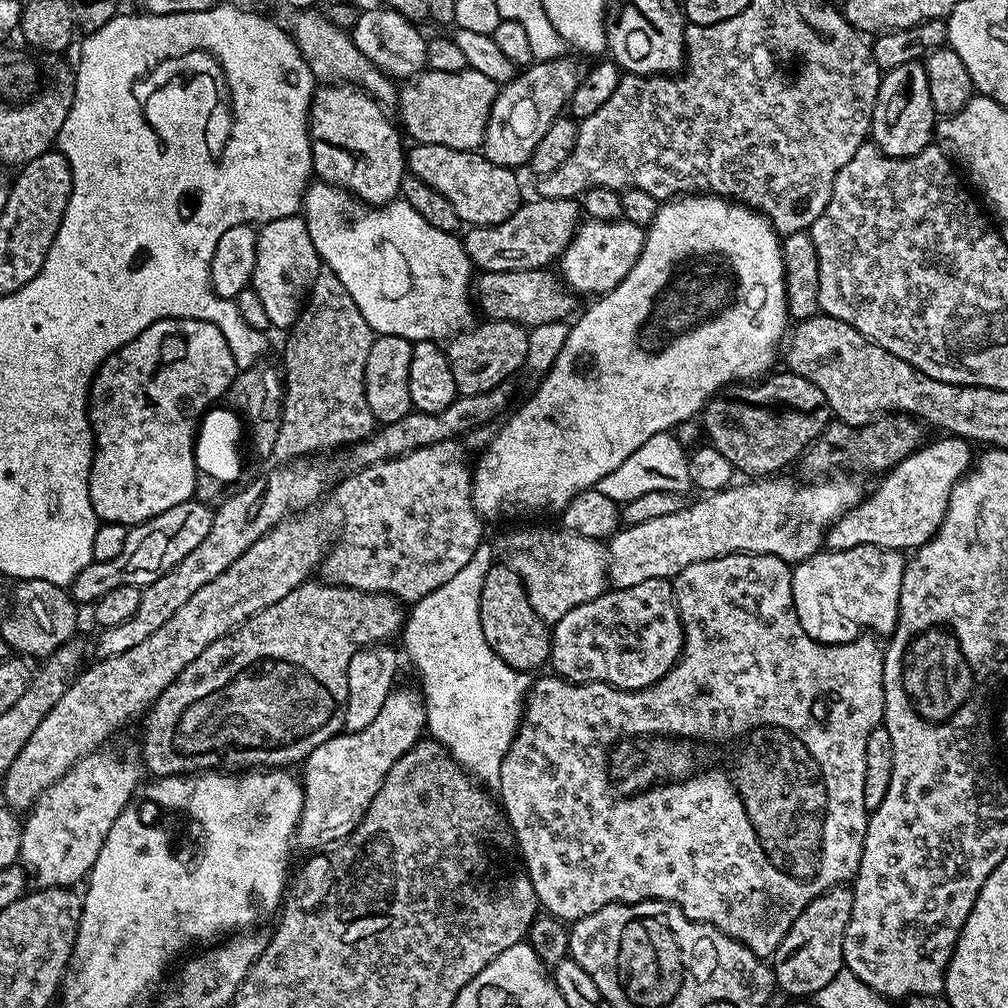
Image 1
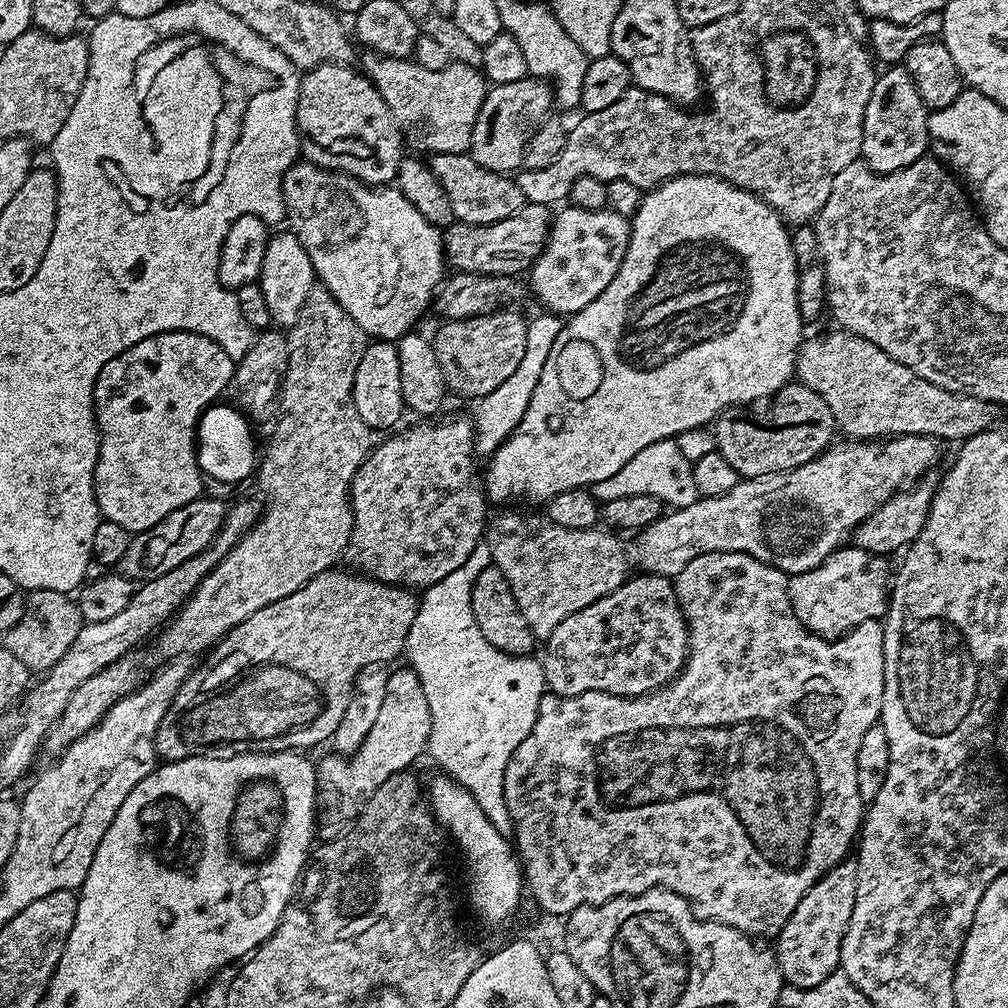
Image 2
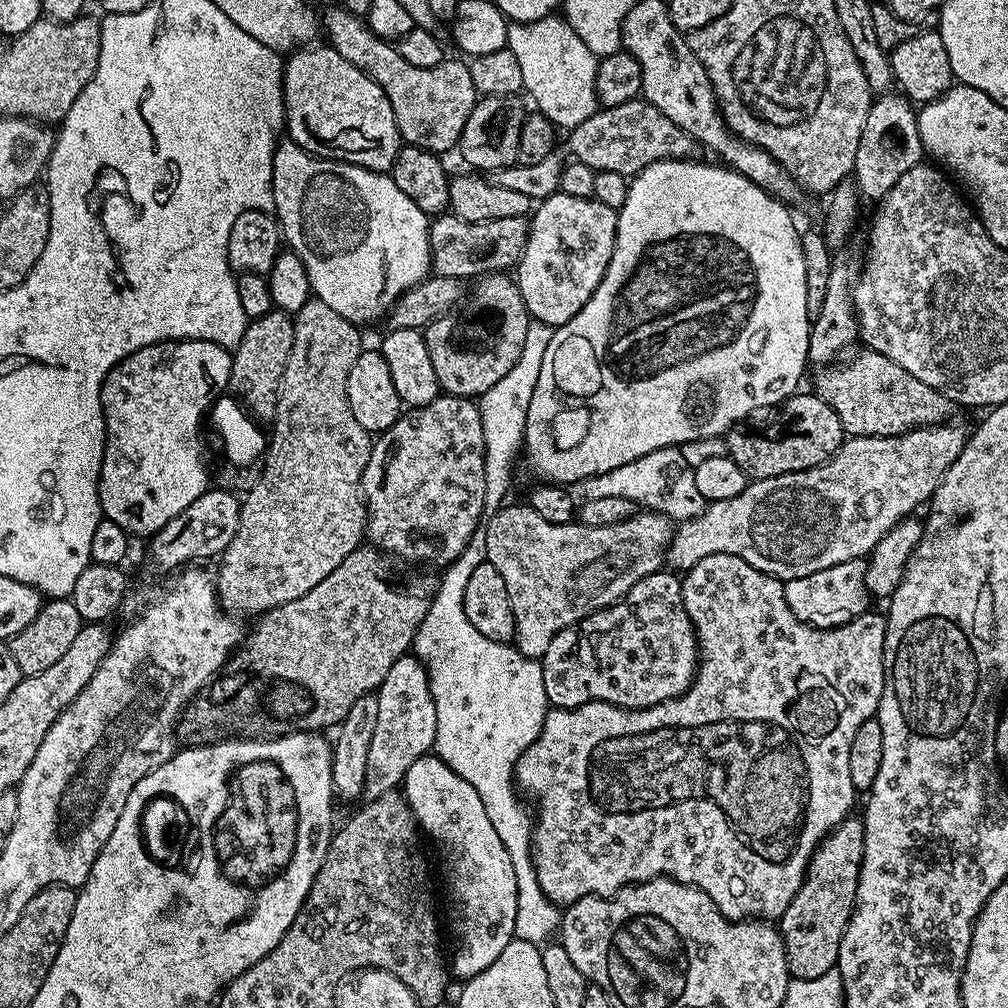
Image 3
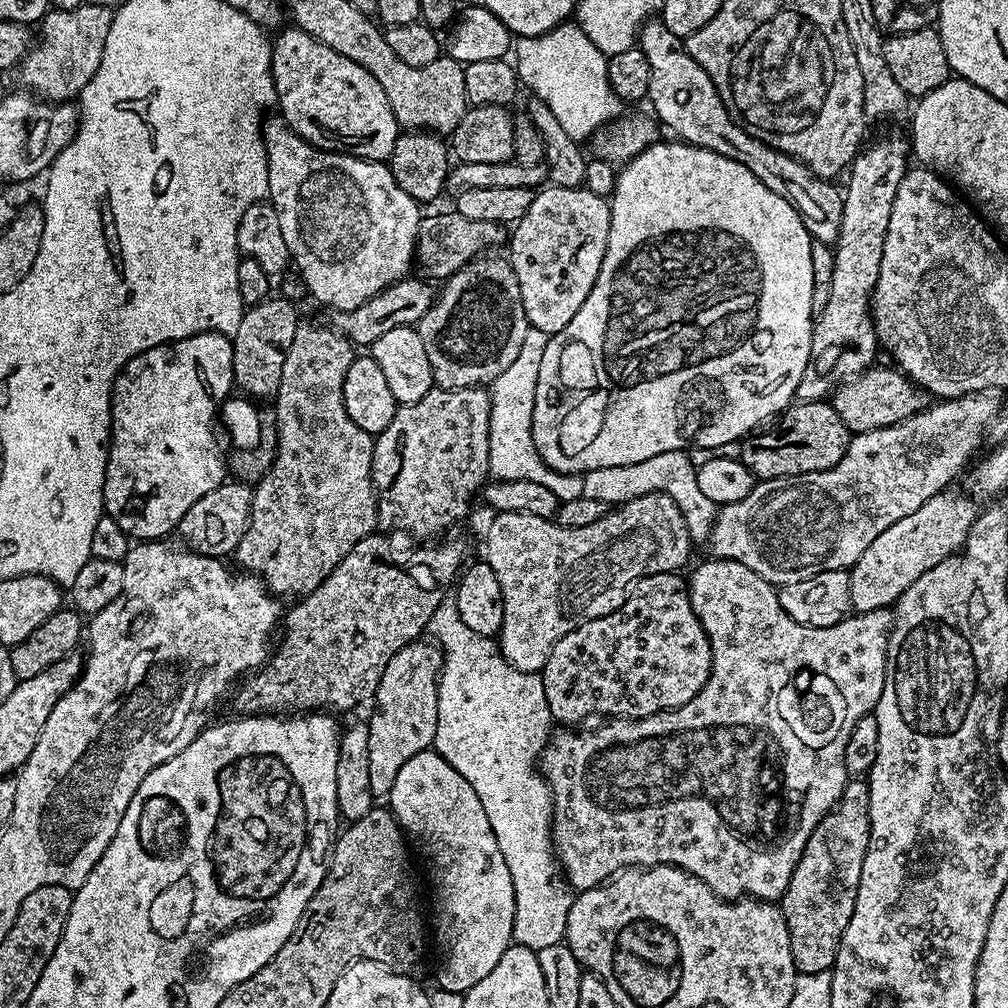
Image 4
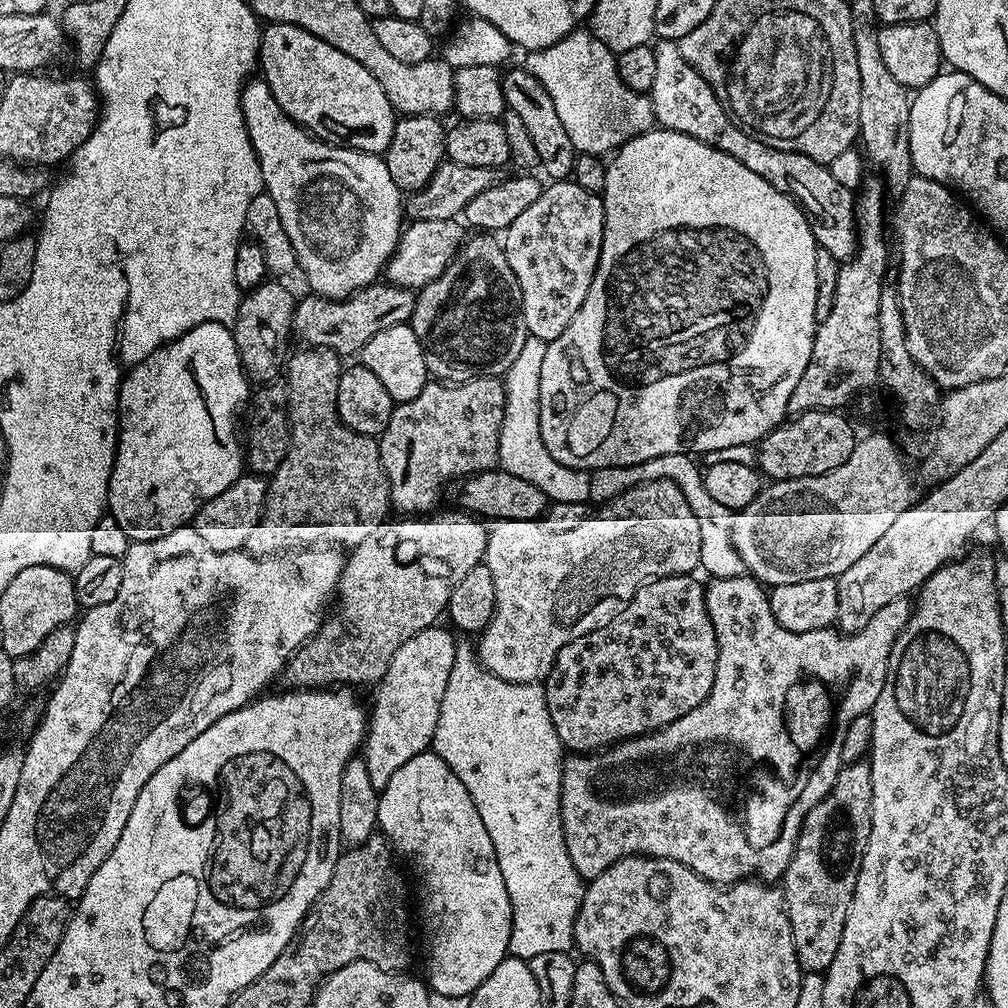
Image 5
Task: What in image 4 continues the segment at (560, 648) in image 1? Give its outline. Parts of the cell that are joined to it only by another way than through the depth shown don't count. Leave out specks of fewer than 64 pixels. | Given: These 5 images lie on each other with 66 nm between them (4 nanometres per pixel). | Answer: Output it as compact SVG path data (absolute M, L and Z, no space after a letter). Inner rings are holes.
M675 572L643 576L618 610L586 622L578 626L578 630L570 630L566 638L558 638L542 673L546 706L550 706L550 714L557 725L583 725L580 723L595 712L604 716L600 718L641 720L686 706L686 702L706 686L712 669L712 651L706 630L702 630L702 622L698 622L688 597L688 580L682 577Z

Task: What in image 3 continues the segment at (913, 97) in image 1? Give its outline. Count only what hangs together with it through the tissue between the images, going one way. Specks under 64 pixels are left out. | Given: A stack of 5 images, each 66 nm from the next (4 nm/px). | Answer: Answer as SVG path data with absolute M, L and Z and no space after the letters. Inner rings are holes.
M889 90L873 99L870 114L866 114L866 126L862 126L862 138L858 142L858 154L852 167L859 195L863 199L865 196L873 202L883 200L898 178L906 174L906 170L925 159L922 138L918 134L917 115L912 101L899 91Z

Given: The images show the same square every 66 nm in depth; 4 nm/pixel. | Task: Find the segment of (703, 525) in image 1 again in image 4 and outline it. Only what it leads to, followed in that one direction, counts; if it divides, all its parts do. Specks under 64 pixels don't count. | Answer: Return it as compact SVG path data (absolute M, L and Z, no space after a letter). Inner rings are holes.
M971 392L969 396L941 399L901 424L855 433L844 457L830 470L753 483L746 498L725 504L717 511L710 537L711 555L742 562L742 566L750 566L754 574L777 586L802 582L826 570L851 569L878 534L947 489L951 480L969 467L968 459L979 450L988 427L997 423L1001 409L994 397L992 392Z

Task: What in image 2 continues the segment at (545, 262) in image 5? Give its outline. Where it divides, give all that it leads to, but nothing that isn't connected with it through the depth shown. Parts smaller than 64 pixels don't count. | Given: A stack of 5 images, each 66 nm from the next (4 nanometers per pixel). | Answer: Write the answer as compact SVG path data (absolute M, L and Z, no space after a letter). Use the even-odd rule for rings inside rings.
M564 207L559 209L560 213L555 213L548 240L532 264L530 277L532 292L545 304L543 307L549 313L568 318L590 306L590 302L594 302L594 298L614 282L614 274L618 274L618 266L622 266L622 258L630 242L632 225L629 217L608 208L582 210Z

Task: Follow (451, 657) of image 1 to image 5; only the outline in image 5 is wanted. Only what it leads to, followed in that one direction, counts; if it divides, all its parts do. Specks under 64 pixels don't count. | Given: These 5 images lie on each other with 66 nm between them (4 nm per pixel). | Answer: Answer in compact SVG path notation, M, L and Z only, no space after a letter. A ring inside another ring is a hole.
M463 642L457 643L454 666L450 670L450 682L444 684L442 706L438 714L434 738L430 741L430 748L431 751L440 755L442 762L446 762L446 766L450 766L450 770L454 770L454 774L458 774L458 782L462 782L462 786L466 786L466 790L482 818L482 826L486 826L486 834L490 834L490 842L494 842L494 854L498 854L498 870L502 870L502 882L506 882L506 894L510 898L512 907L509 953L517 956L519 960L529 961L534 958L534 954L550 954L553 950L568 952L574 944L574 922L578 910L582 906L586 881L578 874L578 870L574 870L574 862L570 862L570 850L566 850L566 838L562 830L562 810L560 809L566 749L561 744L554 722L550 718L543 683L515 684L509 680L498 678L481 666L477 649L473 645L471 648L470 645L463 644Z

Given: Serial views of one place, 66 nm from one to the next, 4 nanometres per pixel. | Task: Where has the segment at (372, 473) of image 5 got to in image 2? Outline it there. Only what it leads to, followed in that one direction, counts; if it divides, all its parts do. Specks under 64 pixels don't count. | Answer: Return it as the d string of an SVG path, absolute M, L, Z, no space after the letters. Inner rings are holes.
M314 286L310 290L310 294L298 314L298 322L294 322L294 326L287 333L287 338L288 368L284 372L284 383L280 390L276 428L272 431L271 436L267 437L268 449L265 452L263 449L258 460L258 471L254 476L254 481L256 480L256 484L260 487L260 492L264 495L264 500L268 505L262 508L262 515L256 523L240 537L240 541L223 556L218 562L218 566L214 566L214 570L184 601L171 623L159 633L159 636L161 635L160 648L168 655L168 658L180 658L183 652L202 651L201 653L203 653L217 640L221 640L231 628L238 626L246 618L250 618L250 614L254 614L254 610L262 610L262 606L270 606L270 602L278 602L278 598L286 598L286 594L294 594L294 590L306 586L306 582L310 582L318 574L329 571L335 565L332 563L339 556L343 557L348 547L348 540L352 536L352 502L350 499L352 480L374 447L374 439L372 440L374 429L366 426L366 422L362 422L362 418L358 418L358 406L354 406L354 394L352 393L354 390L354 374L358 371L358 362L362 362L362 354L367 350L370 340L358 326L358 322L354 322L354 318L350 318L350 314L346 314L346 310L342 310L342 306L338 306L335 298L322 286Z

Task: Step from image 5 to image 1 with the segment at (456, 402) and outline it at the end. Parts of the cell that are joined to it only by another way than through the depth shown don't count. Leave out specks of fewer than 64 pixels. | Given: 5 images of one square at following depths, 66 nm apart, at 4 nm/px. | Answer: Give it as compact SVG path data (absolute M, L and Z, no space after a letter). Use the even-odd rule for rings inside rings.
M447 440L438 442L434 446L407 452L405 456L397 456L394 460L383 460L382 463L375 464L372 468L364 468L360 472L345 475L345 480L336 488L336 504L340 507L341 514L344 515L344 521L340 524L340 537L337 538L333 548L331 545L327 549L324 559L320 561L319 575L330 584L341 584L343 588L353 588L359 592L380 592L384 596L395 596L401 602L415 602L426 598L426 594L438 590L442 582L450 582L450 578L454 578L454 574L458 574L458 570L462 570L462 566L466 566L470 558L474 558L474 550L478 550L478 546L485 539L486 524L476 512L472 501L472 468L470 460L468 464L466 457L468 456L463 443Z

